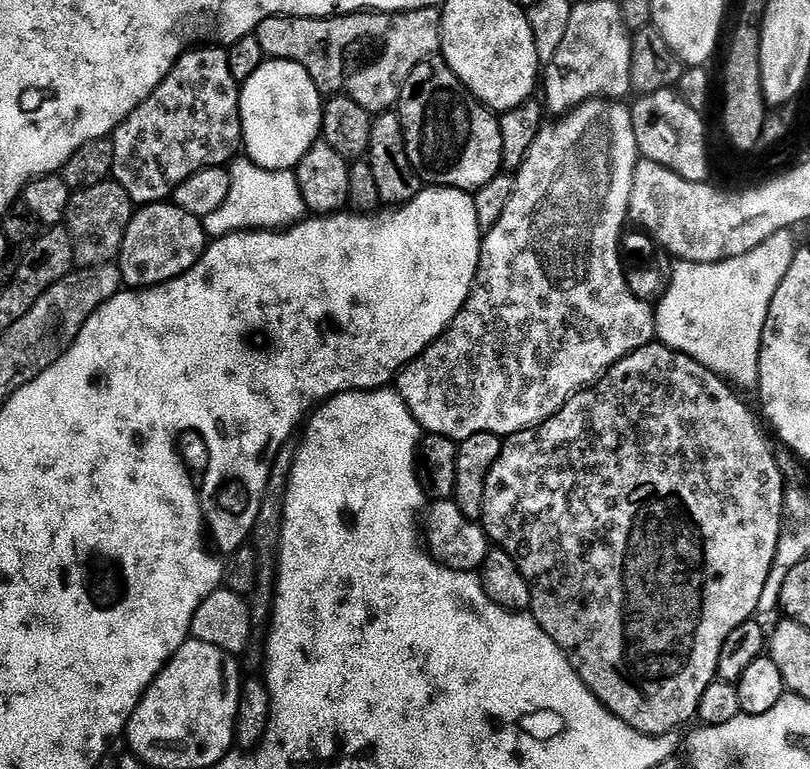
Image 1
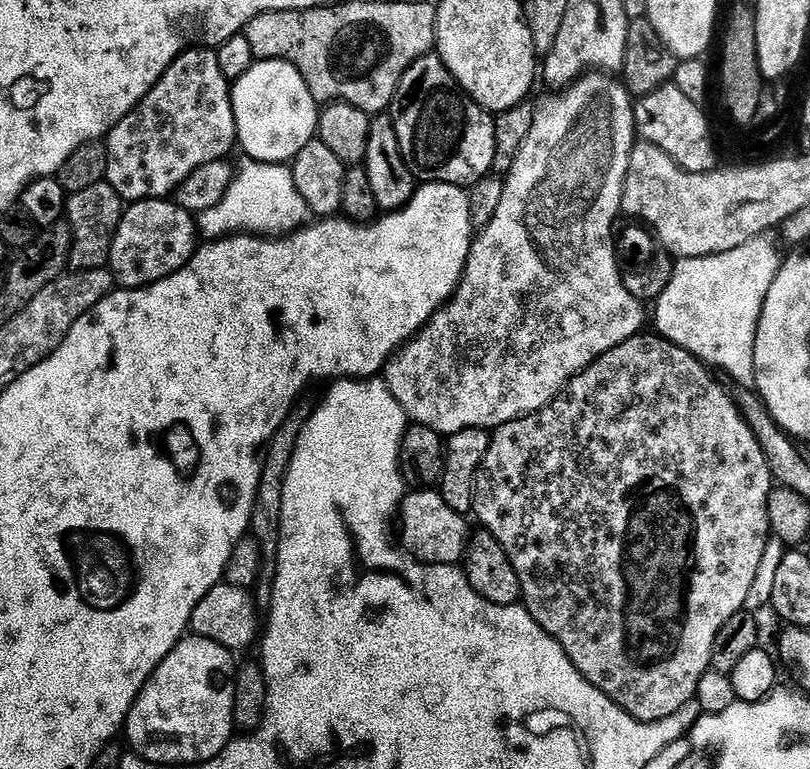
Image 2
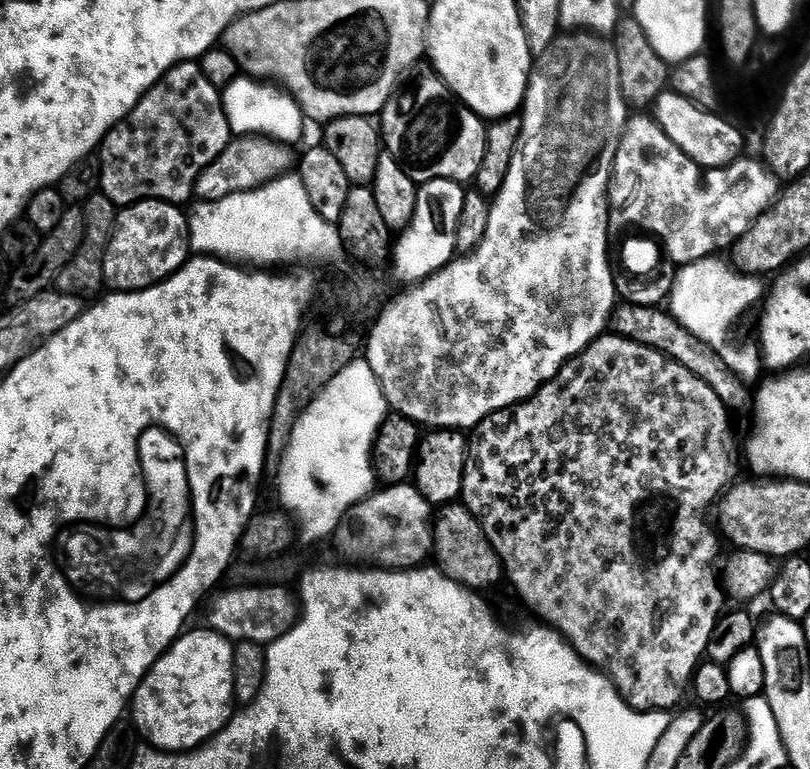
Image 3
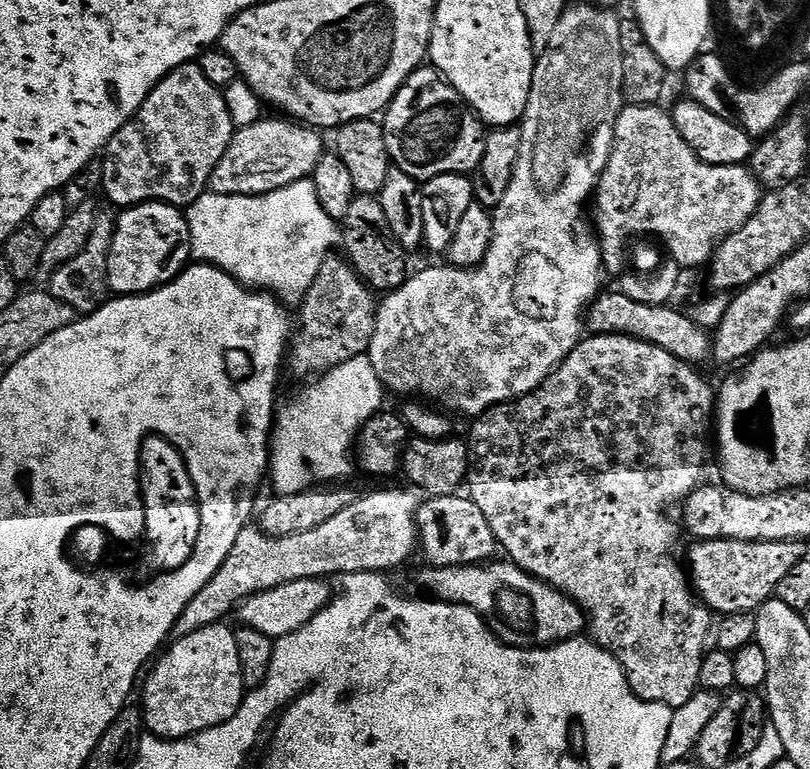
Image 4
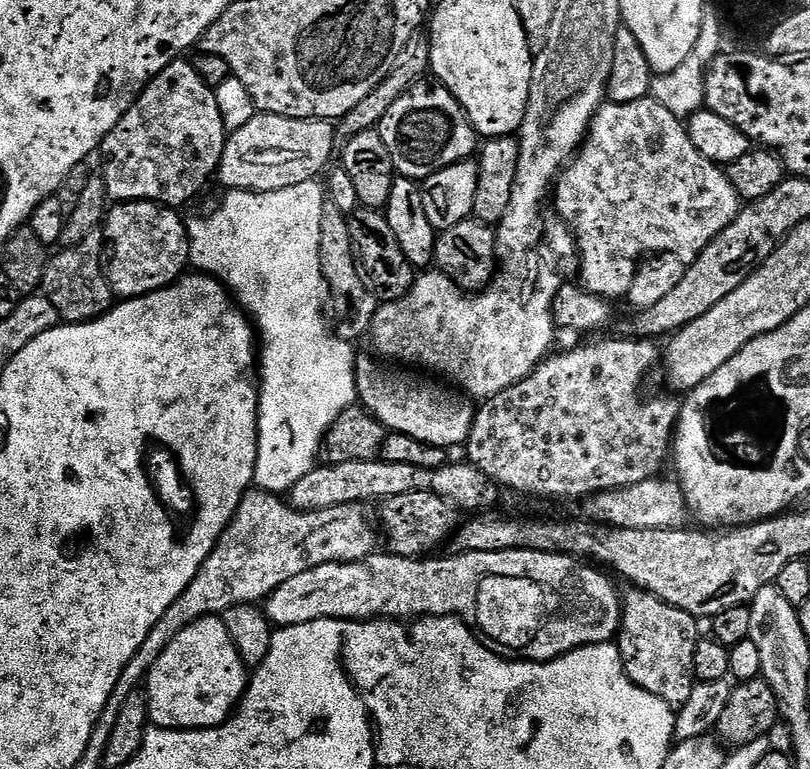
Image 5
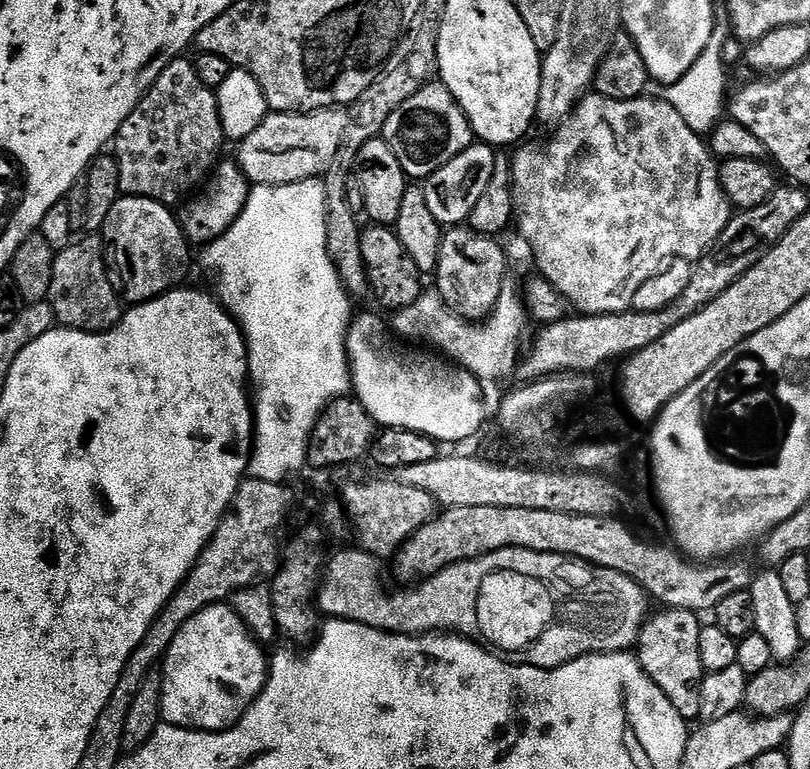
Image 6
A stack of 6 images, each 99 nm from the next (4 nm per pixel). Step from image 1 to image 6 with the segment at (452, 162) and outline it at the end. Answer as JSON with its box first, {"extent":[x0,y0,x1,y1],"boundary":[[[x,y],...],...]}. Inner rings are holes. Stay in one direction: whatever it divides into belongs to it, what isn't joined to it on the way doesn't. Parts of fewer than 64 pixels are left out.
{"extent":[382,82,474,178],"boundary":[[[439,82],[425,84],[414,98],[402,102],[384,127],[382,138],[394,150],[394,158],[402,166],[409,178],[427,178],[433,176],[439,168],[446,166],[462,150],[474,143],[474,133],[468,124],[468,118],[450,94],[446,85]]]}

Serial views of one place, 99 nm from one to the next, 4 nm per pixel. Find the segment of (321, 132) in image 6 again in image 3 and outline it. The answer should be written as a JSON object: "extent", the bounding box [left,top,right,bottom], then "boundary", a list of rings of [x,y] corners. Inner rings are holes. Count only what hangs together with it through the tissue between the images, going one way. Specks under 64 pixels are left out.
{"extent":[195,136,294,202],"boundary":[[[242,136],[233,139],[232,143],[226,146],[223,154],[218,158],[214,158],[214,162],[210,162],[210,166],[206,166],[206,170],[202,170],[202,174],[196,183],[195,199],[200,202],[221,200],[234,195],[235,192],[249,192],[255,188],[260,188],[263,184],[269,184],[271,180],[277,180],[280,176],[289,175],[294,168],[292,152],[293,149],[289,145],[279,144],[276,140],[269,140],[260,136]]]}

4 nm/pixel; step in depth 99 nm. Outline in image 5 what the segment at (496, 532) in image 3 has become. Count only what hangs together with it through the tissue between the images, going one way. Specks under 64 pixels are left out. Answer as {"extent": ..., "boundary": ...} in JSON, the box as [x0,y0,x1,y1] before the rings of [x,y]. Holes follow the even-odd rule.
{"extent":[466,338,702,706],"boundary":[[[627,338],[628,340],[600,340],[597,344],[588,344],[585,343],[583,346],[577,346],[571,350],[564,350],[561,351],[561,356],[556,356],[557,354],[552,354],[545,359],[544,363],[539,364],[531,374],[525,378],[522,382],[518,382],[514,386],[510,386],[506,390],[499,392],[496,396],[487,397],[483,401],[484,404],[481,406],[479,405],[478,411],[475,413],[473,422],[472,422],[472,429],[470,430],[470,434],[468,435],[466,441],[466,449],[468,448],[468,456],[467,459],[474,467],[478,467],[480,471],[485,472],[488,475],[491,481],[495,481],[496,484],[499,485],[501,489],[506,490],[506,488],[513,488],[516,492],[529,492],[532,496],[582,496],[581,498],[588,498],[591,497],[593,494],[597,492],[604,492],[604,491],[614,491],[616,488],[624,488],[630,487],[634,483],[640,483],[643,480],[650,480],[656,477],[659,477],[661,473],[664,472],[664,463],[669,463],[670,460],[670,453],[673,451],[674,448],[674,433],[676,430],[676,425],[680,419],[680,410],[682,407],[681,401],[677,399],[675,395],[667,394],[668,396],[647,396],[644,393],[644,379],[648,376],[648,371],[651,370],[655,364],[659,365],[662,360],[662,352],[661,349],[656,349],[657,345],[650,340],[642,340],[639,338]],[[632,590],[629,596],[627,593],[622,607],[624,619],[618,633],[618,647],[628,677],[642,686],[642,690],[662,698],[667,704],[679,706],[690,702],[698,683],[694,654],[697,642],[702,639],[702,632],[696,629],[697,617],[643,590]]]}

